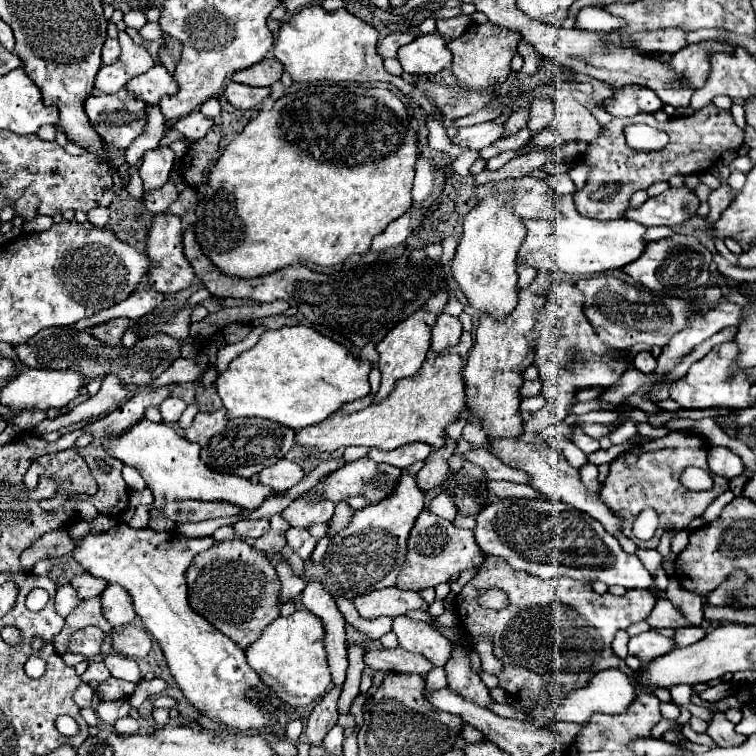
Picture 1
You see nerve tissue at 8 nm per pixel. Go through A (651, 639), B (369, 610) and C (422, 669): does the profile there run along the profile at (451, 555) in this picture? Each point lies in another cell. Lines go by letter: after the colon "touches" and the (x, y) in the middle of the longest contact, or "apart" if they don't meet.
A: apart
B: touches (406, 589)
C: apart

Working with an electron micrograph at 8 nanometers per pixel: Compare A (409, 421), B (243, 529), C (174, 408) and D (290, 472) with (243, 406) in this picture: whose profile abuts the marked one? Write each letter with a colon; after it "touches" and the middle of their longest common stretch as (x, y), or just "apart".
A: touches (317, 424)
B: apart
C: apart
D: apart

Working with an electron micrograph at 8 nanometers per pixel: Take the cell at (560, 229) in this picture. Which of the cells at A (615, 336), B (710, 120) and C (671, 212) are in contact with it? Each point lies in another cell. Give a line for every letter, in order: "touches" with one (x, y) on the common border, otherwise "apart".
A: touches (593, 276)
B: touches (588, 216)
C: touches (637, 221)

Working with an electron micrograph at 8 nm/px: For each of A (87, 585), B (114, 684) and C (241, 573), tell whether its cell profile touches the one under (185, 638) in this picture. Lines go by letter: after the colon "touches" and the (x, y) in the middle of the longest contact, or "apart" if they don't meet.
A: touches (97, 576)
B: apart
C: touches (200, 614)

